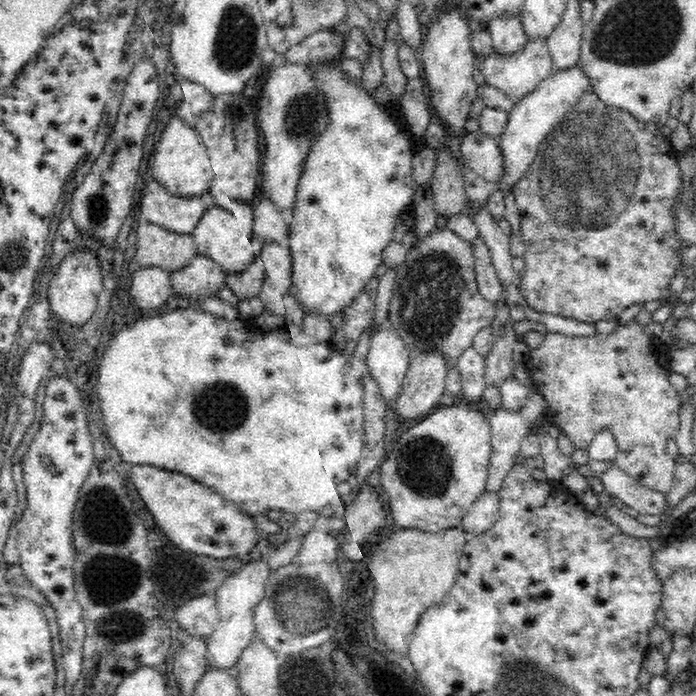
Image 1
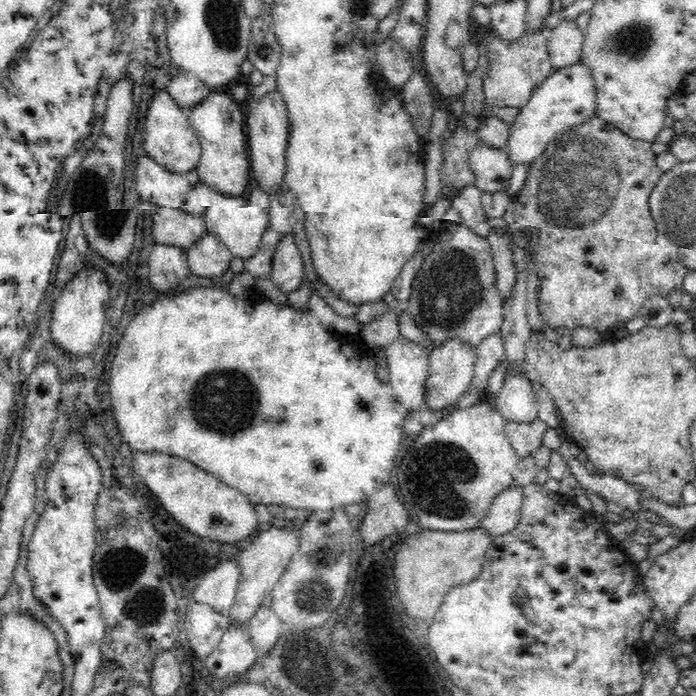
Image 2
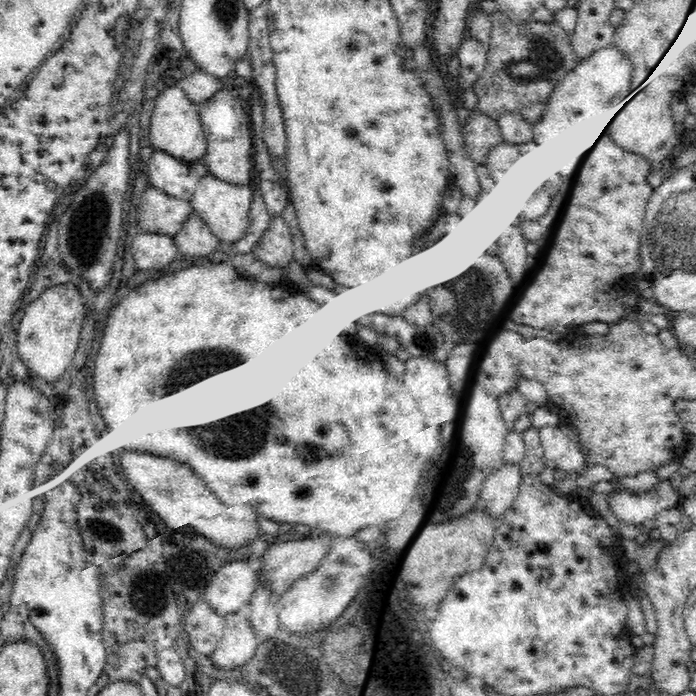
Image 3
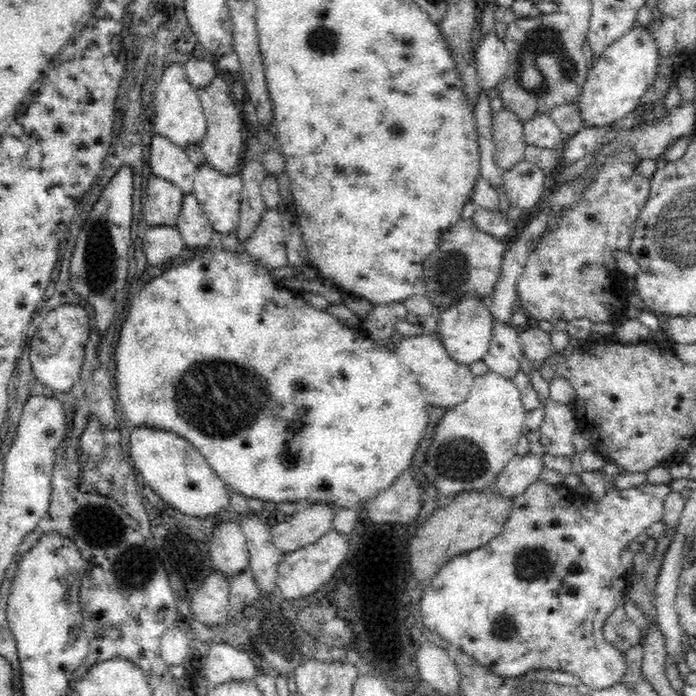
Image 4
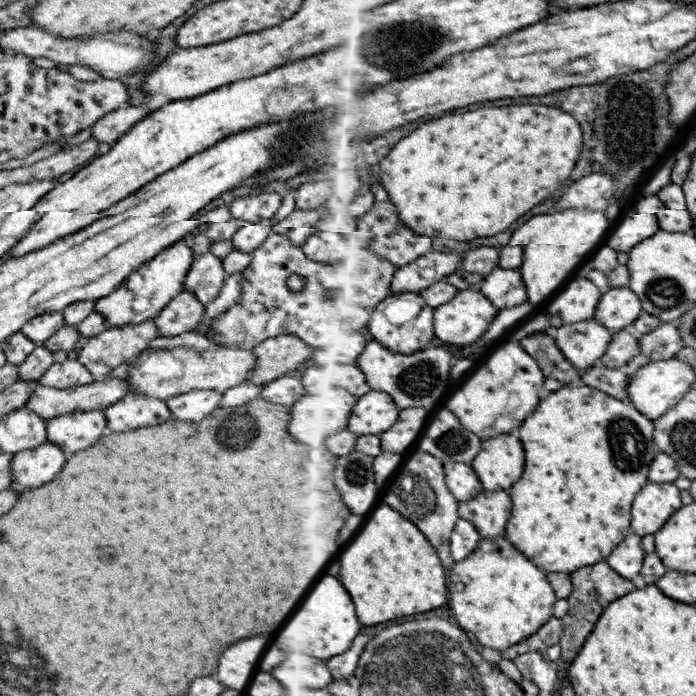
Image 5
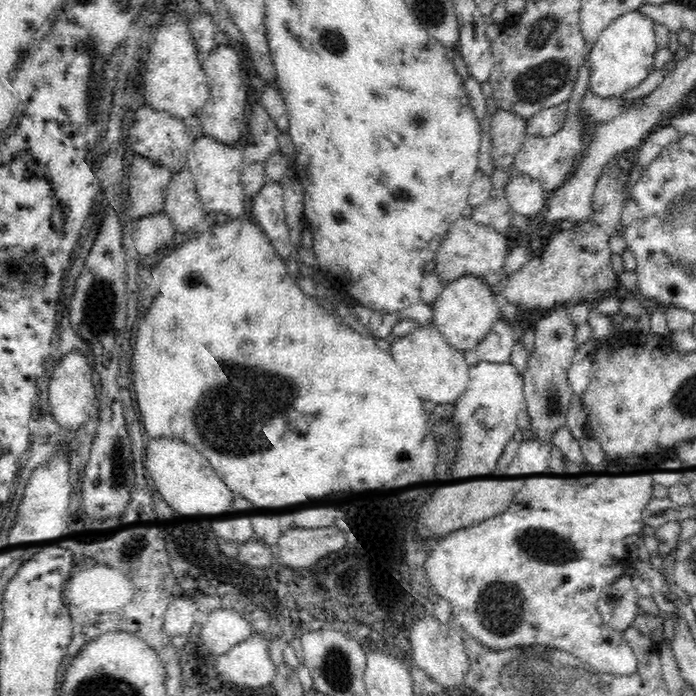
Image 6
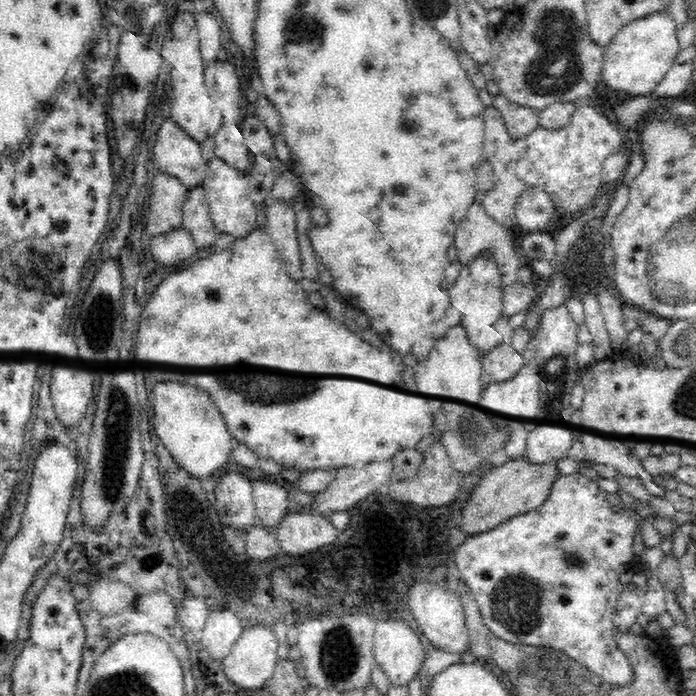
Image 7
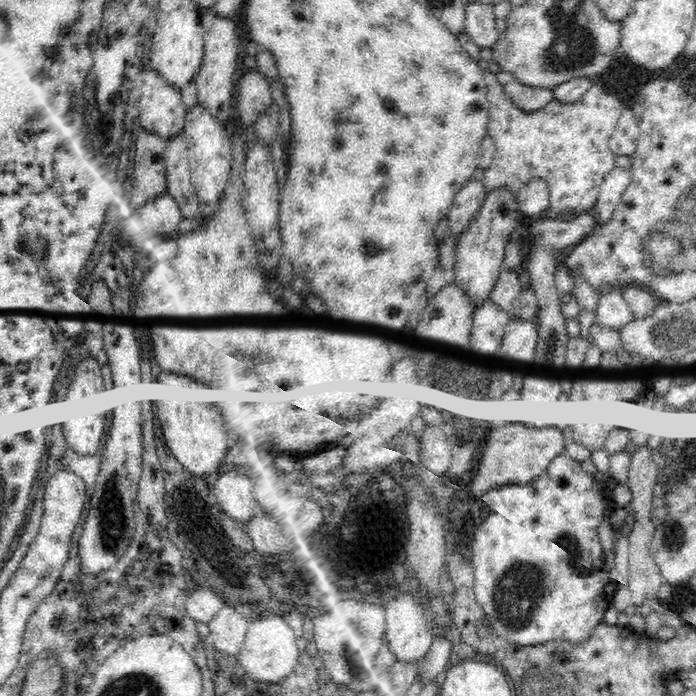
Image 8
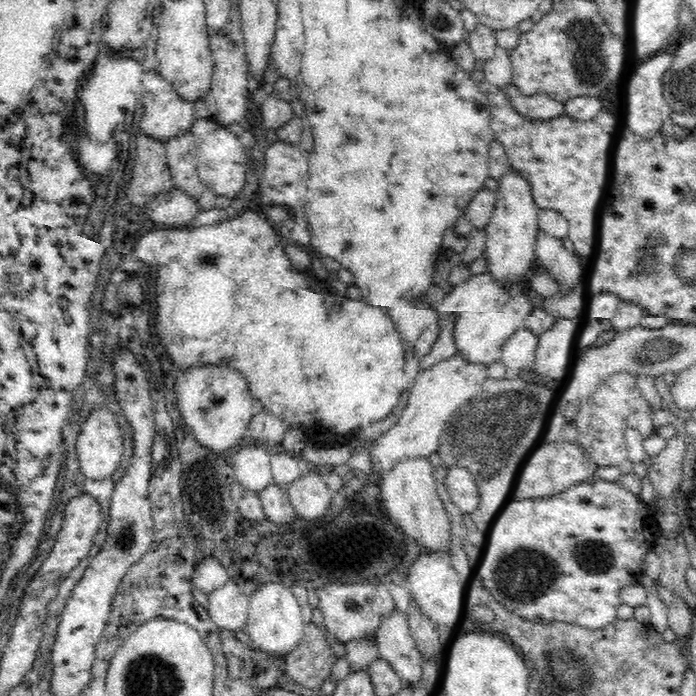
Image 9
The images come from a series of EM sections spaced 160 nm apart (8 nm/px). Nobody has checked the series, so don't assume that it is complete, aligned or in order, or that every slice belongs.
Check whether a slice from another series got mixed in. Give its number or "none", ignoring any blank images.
5

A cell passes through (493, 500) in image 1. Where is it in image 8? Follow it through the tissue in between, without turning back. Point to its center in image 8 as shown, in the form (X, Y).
(542, 387)

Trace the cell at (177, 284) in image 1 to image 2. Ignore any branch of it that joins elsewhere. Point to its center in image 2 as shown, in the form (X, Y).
(209, 257)

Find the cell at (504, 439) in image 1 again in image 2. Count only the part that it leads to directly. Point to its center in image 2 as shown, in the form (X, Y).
(527, 437)

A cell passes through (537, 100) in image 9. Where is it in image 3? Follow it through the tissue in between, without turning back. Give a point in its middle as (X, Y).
(481, 132)

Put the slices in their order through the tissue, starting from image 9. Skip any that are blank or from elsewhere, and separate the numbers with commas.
9, 8, 7, 6, 4, 3, 2, 1

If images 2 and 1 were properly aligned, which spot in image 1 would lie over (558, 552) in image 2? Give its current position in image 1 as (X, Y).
(545, 540)

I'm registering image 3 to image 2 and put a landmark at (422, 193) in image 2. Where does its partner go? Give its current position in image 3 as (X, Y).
(427, 184)

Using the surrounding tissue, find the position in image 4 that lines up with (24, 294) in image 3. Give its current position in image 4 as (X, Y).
(38, 296)

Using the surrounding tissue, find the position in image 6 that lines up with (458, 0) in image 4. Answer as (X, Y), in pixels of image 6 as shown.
(447, 12)

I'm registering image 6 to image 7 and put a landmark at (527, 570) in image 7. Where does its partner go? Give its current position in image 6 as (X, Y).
(512, 559)

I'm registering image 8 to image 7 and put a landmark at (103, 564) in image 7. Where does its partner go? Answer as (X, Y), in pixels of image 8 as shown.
(106, 576)

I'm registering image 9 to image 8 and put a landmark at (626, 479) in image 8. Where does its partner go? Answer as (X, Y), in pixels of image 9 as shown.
(651, 493)

